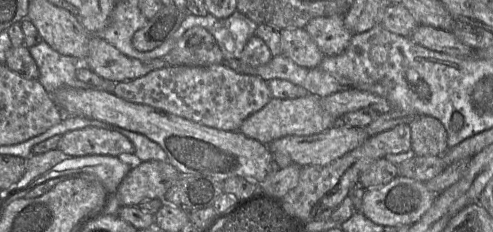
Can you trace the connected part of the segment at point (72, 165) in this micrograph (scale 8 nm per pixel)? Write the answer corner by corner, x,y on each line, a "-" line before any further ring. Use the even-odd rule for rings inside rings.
87,155
72,157
54,166
49,172
33,180
26,188
21,190
28,193
35,186
48,179
75,174
91,174
102,183
110,192
117,194
117,189
130,171
132,161
112,155
-
62,170
62,171
61,171

